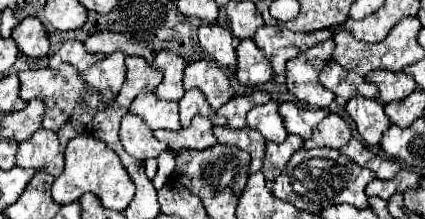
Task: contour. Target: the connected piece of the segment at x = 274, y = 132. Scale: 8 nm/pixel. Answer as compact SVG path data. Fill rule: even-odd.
M270 101L266 105L258 105L248 113L248 127L256 129L264 135L266 141L282 143L286 139L284 121L278 113L278 103Z

